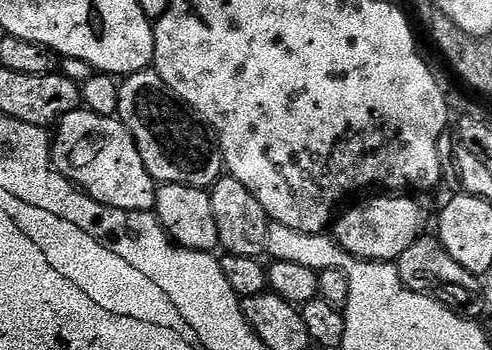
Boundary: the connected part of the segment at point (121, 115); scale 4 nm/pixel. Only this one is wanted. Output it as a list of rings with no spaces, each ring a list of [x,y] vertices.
[[[156,70],[126,75],[119,83],[116,118],[131,133],[147,173],[158,184],[182,183],[188,187],[212,188],[225,171],[225,157],[208,127],[182,106],[181,98],[165,84]]]

